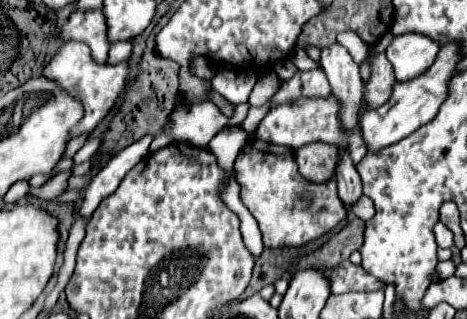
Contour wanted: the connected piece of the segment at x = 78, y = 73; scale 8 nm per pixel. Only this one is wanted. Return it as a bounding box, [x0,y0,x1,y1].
[43,41,131,137]

